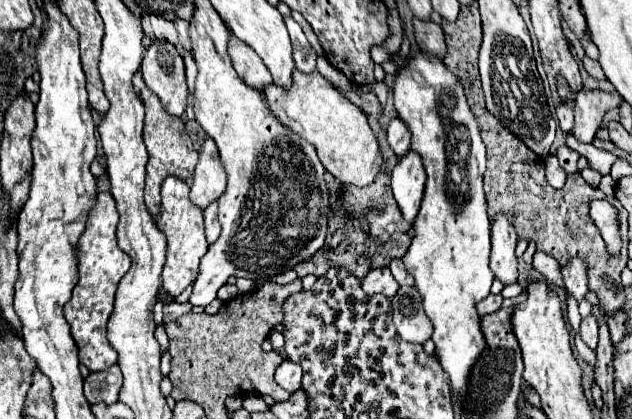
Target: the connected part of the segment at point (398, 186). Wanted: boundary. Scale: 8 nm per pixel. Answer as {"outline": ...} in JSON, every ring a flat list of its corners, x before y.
{"outline":[[409,151,405,157,401,157,401,161,395,165,391,173,393,197,403,213,403,219,409,223,413,223,419,213,423,187,425,187,425,169,417,153]]}

